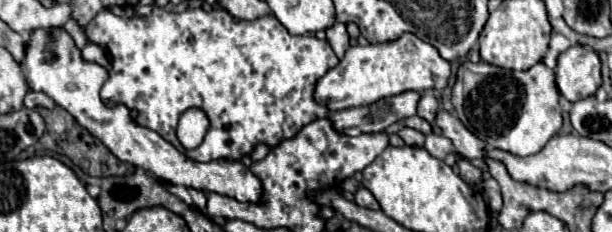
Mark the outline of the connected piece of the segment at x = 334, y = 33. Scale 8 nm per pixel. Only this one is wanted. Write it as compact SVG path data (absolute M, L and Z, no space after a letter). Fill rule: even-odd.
M335 24L333 28L327 30L327 42L331 44L333 52L337 54L337 58L341 60L341 56L345 54L345 50L349 48L349 34L345 24Z

